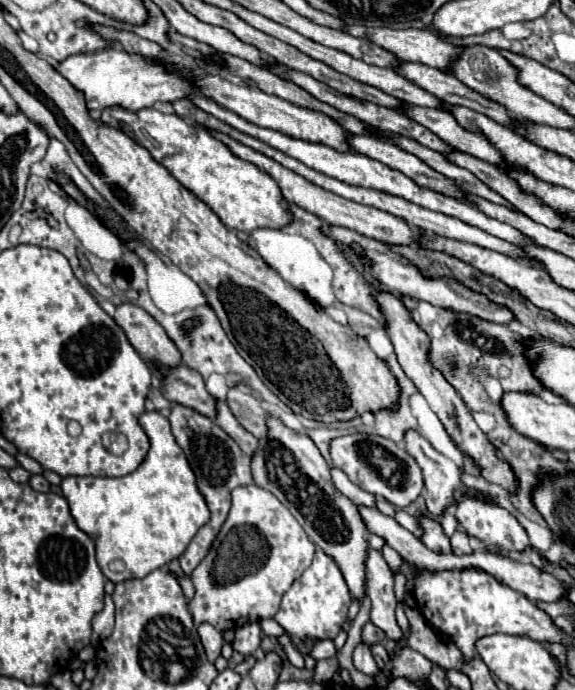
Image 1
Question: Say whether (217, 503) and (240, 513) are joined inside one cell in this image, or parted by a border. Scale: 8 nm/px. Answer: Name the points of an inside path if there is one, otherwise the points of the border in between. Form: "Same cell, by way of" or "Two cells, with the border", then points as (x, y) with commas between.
Two cells, with the border (205, 558), (207, 552), (211, 549), (215, 536), (217, 536), (229, 515), (232, 500), (231, 492), (239, 486), (253, 483)

